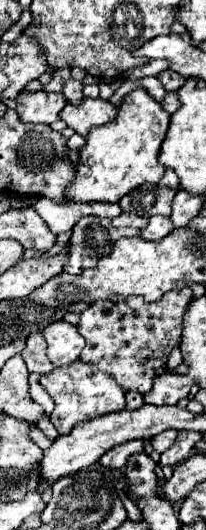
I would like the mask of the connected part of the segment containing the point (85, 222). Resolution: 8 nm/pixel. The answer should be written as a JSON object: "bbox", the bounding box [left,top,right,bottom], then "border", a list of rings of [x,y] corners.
{"bbox":[63,216,137,274],"border":[[[83,216],[71,232],[63,272],[79,274],[87,268],[95,268],[103,256],[113,252],[113,244],[121,236],[137,236],[137,228],[115,228],[109,218]]]}

